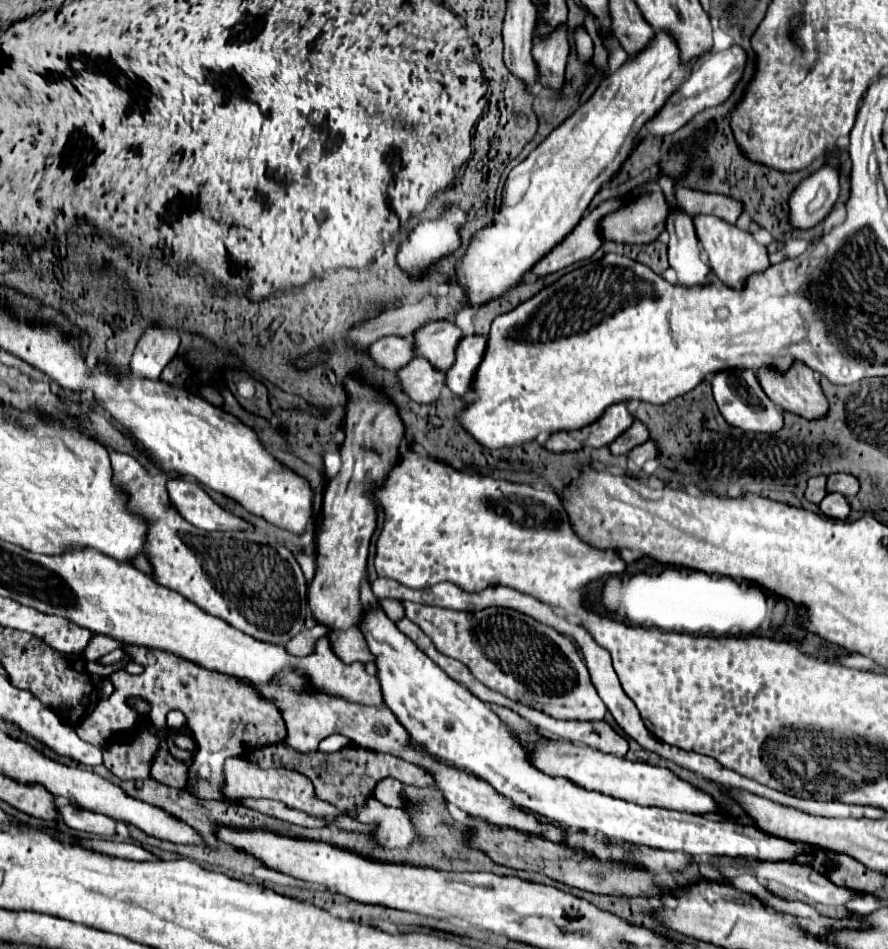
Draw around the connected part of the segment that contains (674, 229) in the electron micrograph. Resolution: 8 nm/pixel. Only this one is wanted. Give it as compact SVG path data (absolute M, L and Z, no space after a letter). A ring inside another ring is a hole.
M660 174L658 176L658 184L666 196L666 202L670 206L670 214L668 214L668 220L666 220L666 230L668 230L668 236L670 236L670 242L668 242L668 260L670 260L670 266L676 270L678 274L678 284L682 286L702 286L708 282L708 274L710 274L710 266L702 260L702 252L700 252L700 246L698 246L698 238L696 238L696 232L694 232L694 226L692 226L692 216L686 214L686 210L682 210L676 202L676 178L672 176L666 176L666 174Z

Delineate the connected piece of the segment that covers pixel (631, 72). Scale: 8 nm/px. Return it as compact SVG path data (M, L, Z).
M656 34L646 50L642 50L636 58L628 60L606 80L602 80L590 100L584 102L574 116L558 126L524 162L512 168L502 192L502 222L492 222L476 232L468 252L456 268L456 278L464 286L470 298L470 306L482 306L494 298L504 296L504 292L512 290L524 280L524 274L530 272L530 268L540 258L544 258L574 230L600 186L608 182L632 154L636 136L644 128L644 124L662 108L662 104L678 88L678 84L682 84L690 76L692 66L682 64L678 54L680 52L676 48L676 42L668 34Z

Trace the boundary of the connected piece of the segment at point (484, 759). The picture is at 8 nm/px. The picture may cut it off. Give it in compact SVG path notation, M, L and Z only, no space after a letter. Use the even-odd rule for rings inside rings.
M380 606L366 612L362 632L366 634L370 652L376 656L384 702L408 730L410 738L424 744L432 754L438 754L456 766L470 768L518 806L530 808L590 834L604 834L608 840L618 844L626 842L632 846L650 846L686 852L692 856L752 856L766 862L790 862L800 854L812 852L812 846L808 844L764 834L756 826L738 826L730 820L714 822L688 812L644 808L606 794L590 792L566 778L546 776L530 766L528 754L500 718L466 686L454 682L444 674L444 670L438 670L438 666L434 666L434 662L396 628Z

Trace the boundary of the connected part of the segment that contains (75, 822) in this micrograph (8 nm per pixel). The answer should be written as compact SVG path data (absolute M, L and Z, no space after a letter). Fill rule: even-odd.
M72 804L60 806L58 812L64 818L64 822L74 830L80 830L86 834L96 834L102 838L110 838L116 834L116 820L112 820L110 816L82 810L82 808L72 806Z

